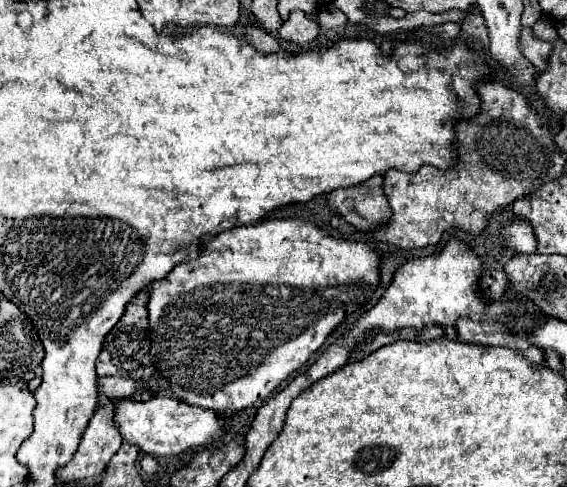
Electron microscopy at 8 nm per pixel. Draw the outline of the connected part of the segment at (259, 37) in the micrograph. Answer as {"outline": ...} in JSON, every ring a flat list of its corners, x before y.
{"outline":[[254,24,246,26,244,30,244,36,252,42,252,46,260,52,266,52,266,54,272,54,272,52,284,52,282,46,278,44,278,40,274,40,270,34,266,34,262,28,256,28]]}

